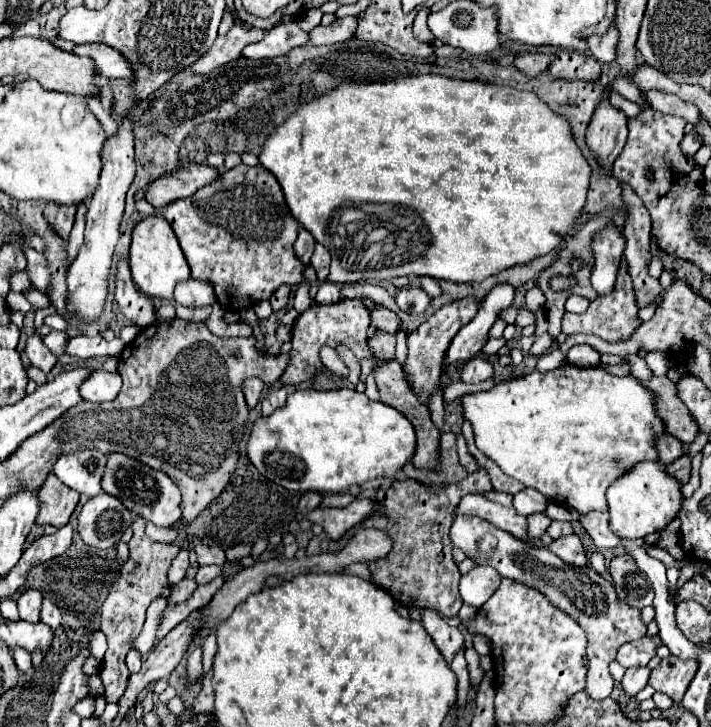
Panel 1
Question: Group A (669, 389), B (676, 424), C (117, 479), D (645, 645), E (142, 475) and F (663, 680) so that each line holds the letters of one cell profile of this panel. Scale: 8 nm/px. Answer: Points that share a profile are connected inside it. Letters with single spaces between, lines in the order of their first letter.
A B
C E
D
F

